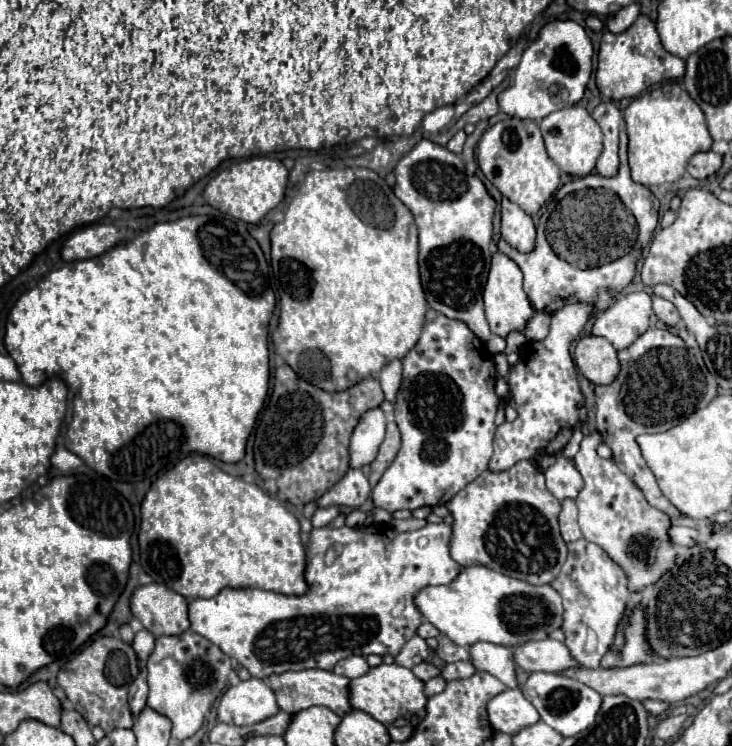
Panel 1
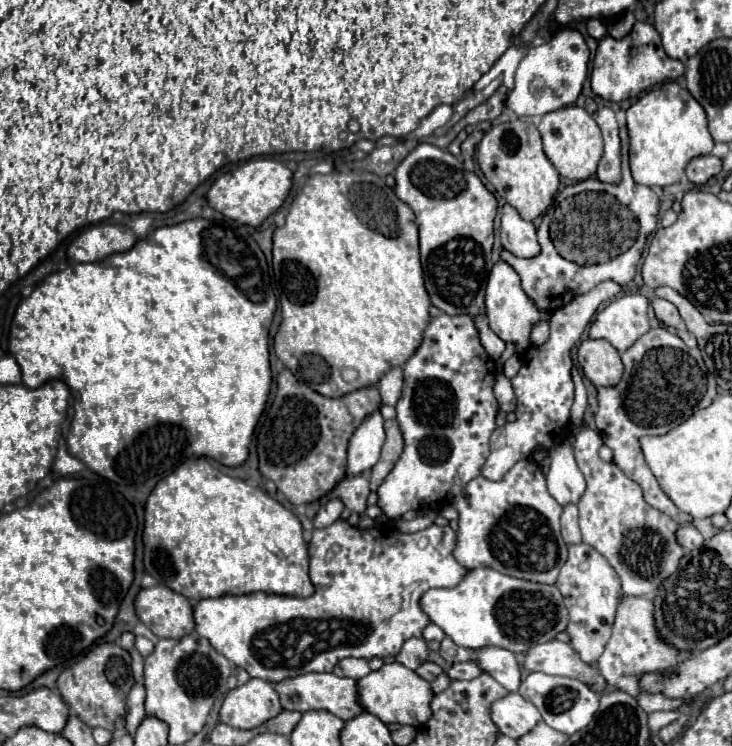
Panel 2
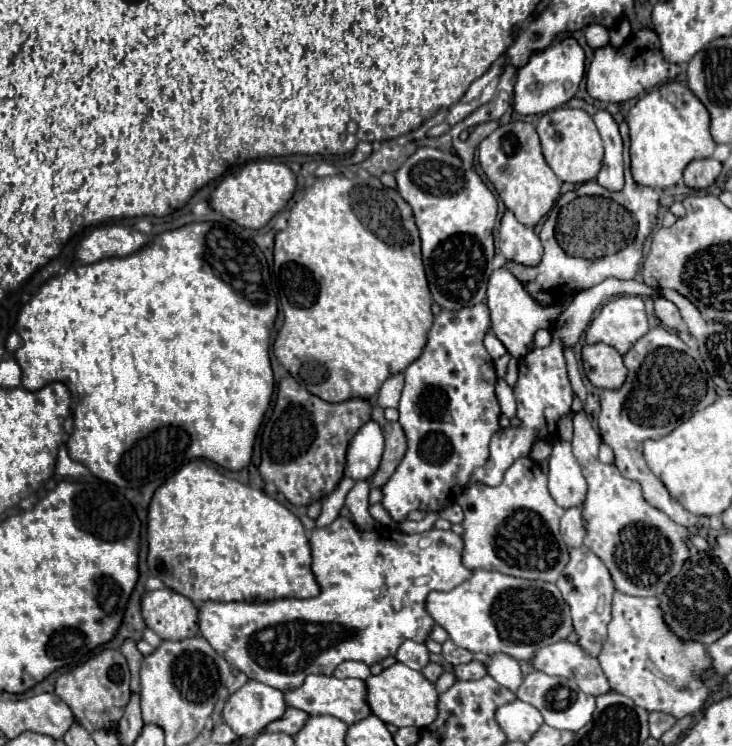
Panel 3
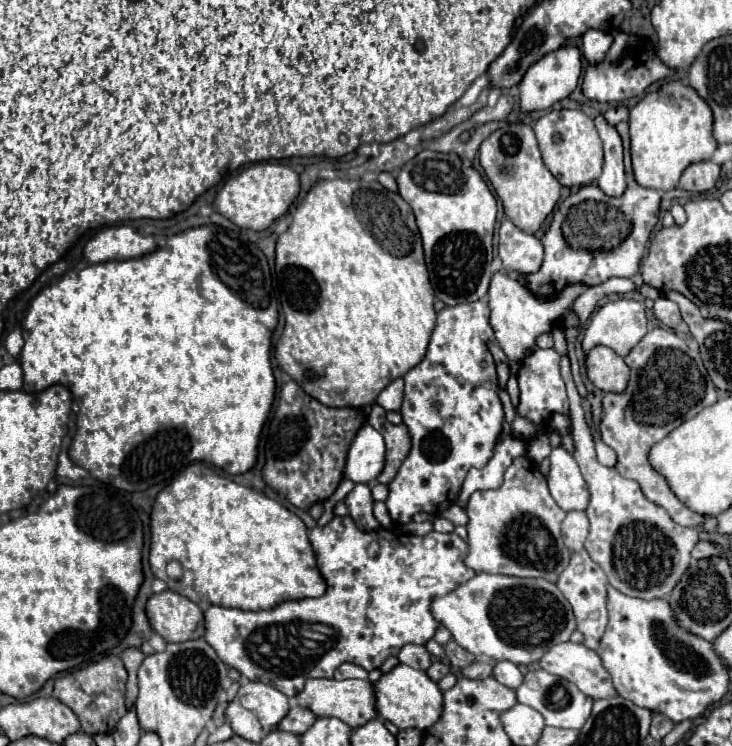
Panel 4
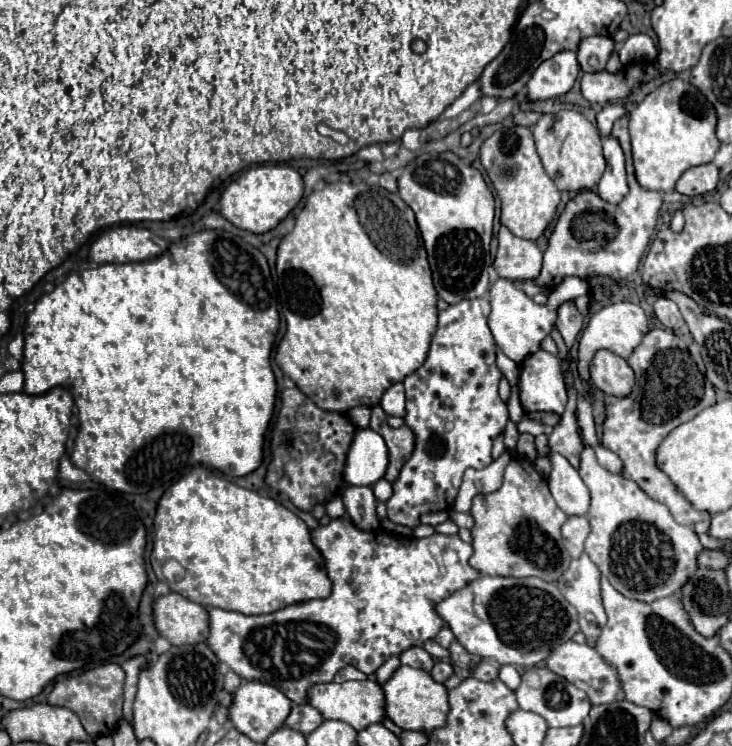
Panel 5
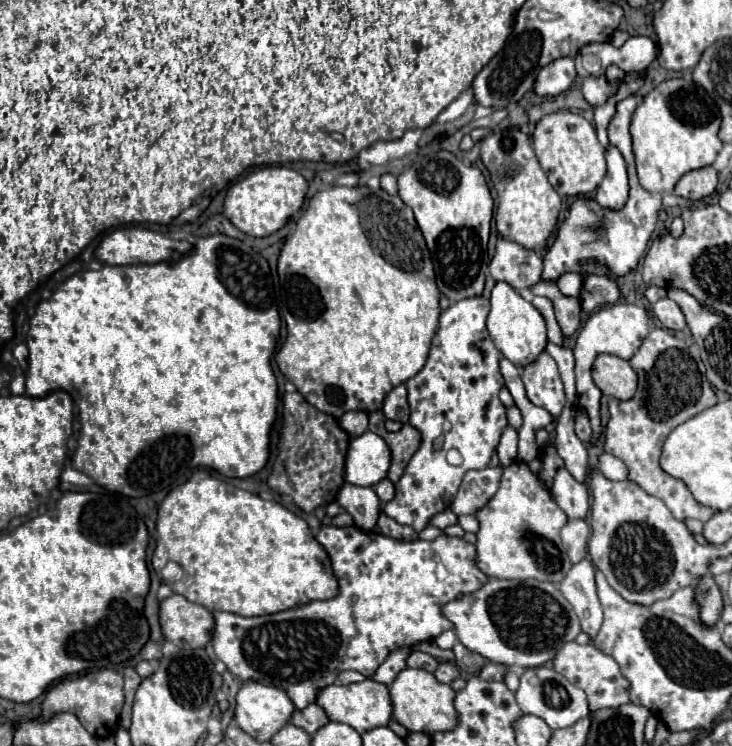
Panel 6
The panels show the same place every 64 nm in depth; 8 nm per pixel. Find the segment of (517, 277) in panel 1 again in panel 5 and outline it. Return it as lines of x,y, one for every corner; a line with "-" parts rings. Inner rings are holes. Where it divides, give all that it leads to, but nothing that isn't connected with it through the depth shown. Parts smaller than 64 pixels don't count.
498,278
492,286
490,286
490,304
492,304
492,312
488,316
488,326
494,334
496,346
514,362
522,362
526,356
534,354
540,350
540,340
544,340
544,336
548,336
552,332
552,328
556,326
556,318
558,318
558,308
568,302
574,300
582,294
590,292
590,284
586,280
580,278
568,278
564,280
564,284
560,284
560,288
552,290
552,294
548,296
546,304
536,304
524,290
520,290
512,280
506,278

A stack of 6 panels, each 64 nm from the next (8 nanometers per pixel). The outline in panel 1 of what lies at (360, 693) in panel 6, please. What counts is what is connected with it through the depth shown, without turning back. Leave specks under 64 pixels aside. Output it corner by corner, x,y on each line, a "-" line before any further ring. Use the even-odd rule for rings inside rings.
310,668
310,670
300,670
300,672
282,672
282,674
272,674
268,676
268,686
272,688
272,692
276,694
278,706
280,710
288,712
288,714
296,714
304,708
310,706
328,706
332,712
336,712
338,716
344,716
346,712
350,712
350,704
348,704
348,678
346,676
338,676
334,672
328,670
318,670
318,668

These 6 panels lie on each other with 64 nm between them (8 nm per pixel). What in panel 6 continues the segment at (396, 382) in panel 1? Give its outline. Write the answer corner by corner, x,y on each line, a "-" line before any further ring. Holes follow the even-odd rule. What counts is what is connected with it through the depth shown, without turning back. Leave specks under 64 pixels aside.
404,384
392,388
386,394
382,410
384,410
386,418
392,418
392,420
398,418
398,412
404,412
404,416
408,414
408,402
406,402
406,388
404,388

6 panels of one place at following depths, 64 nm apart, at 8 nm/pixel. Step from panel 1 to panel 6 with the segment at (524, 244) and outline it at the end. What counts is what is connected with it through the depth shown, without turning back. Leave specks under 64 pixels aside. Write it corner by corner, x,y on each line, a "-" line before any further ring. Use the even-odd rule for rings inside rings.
498,236
496,254
490,262
490,274
496,280
508,282
516,290
524,290
540,282
542,256
536,250
524,248
518,242

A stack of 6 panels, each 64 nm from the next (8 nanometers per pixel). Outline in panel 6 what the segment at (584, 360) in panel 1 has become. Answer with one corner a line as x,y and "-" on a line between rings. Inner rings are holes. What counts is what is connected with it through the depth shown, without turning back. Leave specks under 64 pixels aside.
600,354
594,360
592,378
594,378
594,384
602,390
602,394
614,396
618,400
630,400
638,384
638,378
632,366
626,360
612,354

